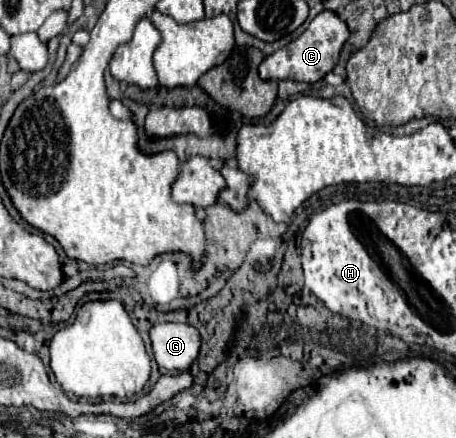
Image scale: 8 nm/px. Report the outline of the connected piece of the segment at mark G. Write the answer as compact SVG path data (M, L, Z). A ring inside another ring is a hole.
M158 323L150 329L154 359L168 371L184 371L198 357L200 333L188 323Z

